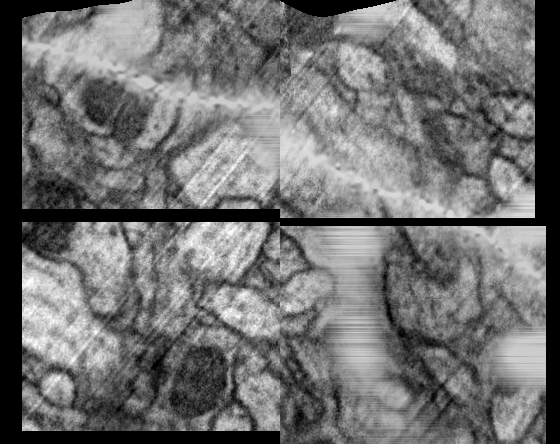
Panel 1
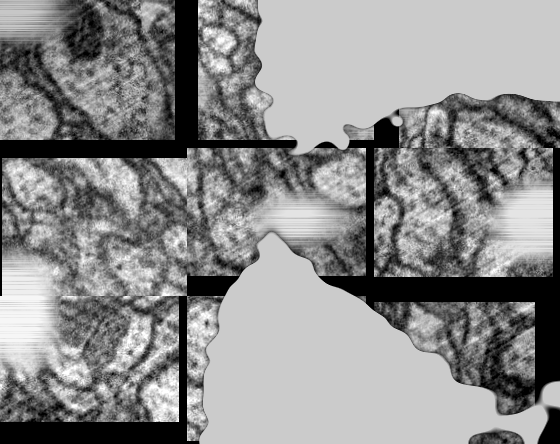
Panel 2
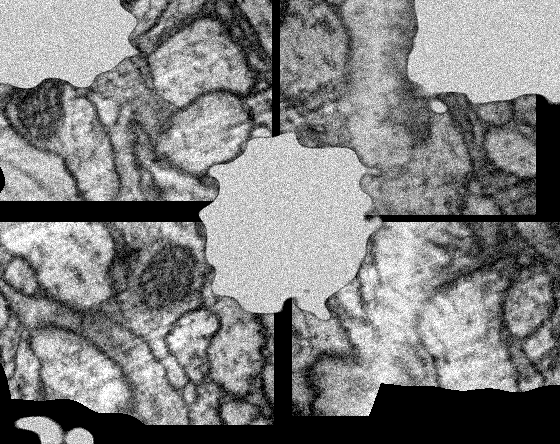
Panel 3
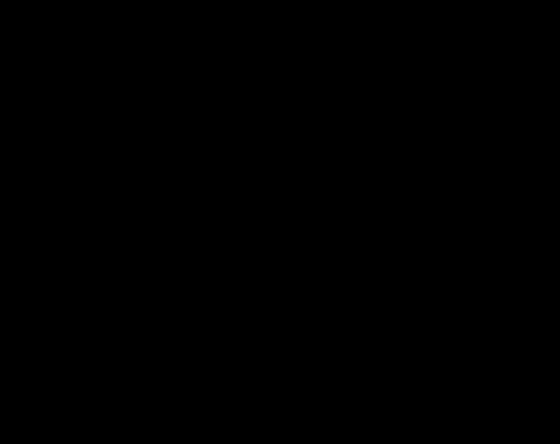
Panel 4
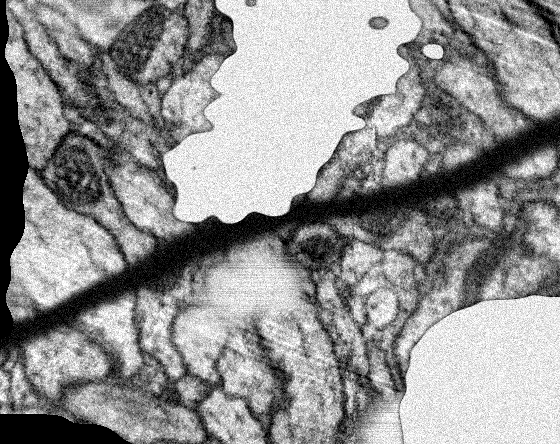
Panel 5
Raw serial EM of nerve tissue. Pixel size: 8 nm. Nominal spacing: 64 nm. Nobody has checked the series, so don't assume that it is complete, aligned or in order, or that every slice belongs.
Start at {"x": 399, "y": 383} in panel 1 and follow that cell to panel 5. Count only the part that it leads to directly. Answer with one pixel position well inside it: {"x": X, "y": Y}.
{"x": 383, "y": 305}

